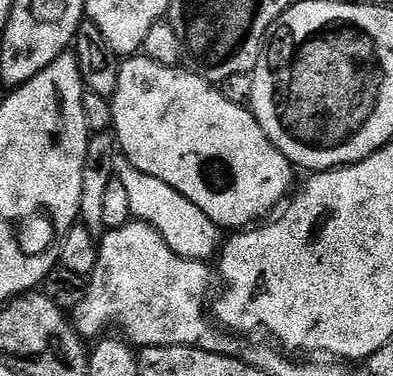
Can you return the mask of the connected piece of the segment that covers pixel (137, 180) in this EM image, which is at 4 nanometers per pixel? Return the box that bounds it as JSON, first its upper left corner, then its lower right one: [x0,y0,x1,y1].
[114,157,222,261]

